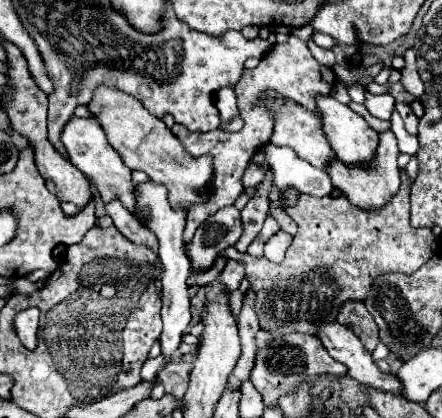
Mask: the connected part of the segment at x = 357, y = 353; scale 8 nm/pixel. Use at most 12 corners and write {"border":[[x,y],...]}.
{"border":[[317,326],[315,338],[347,366],[347,376],[399,394],[397,376],[383,374],[351,328]]}

